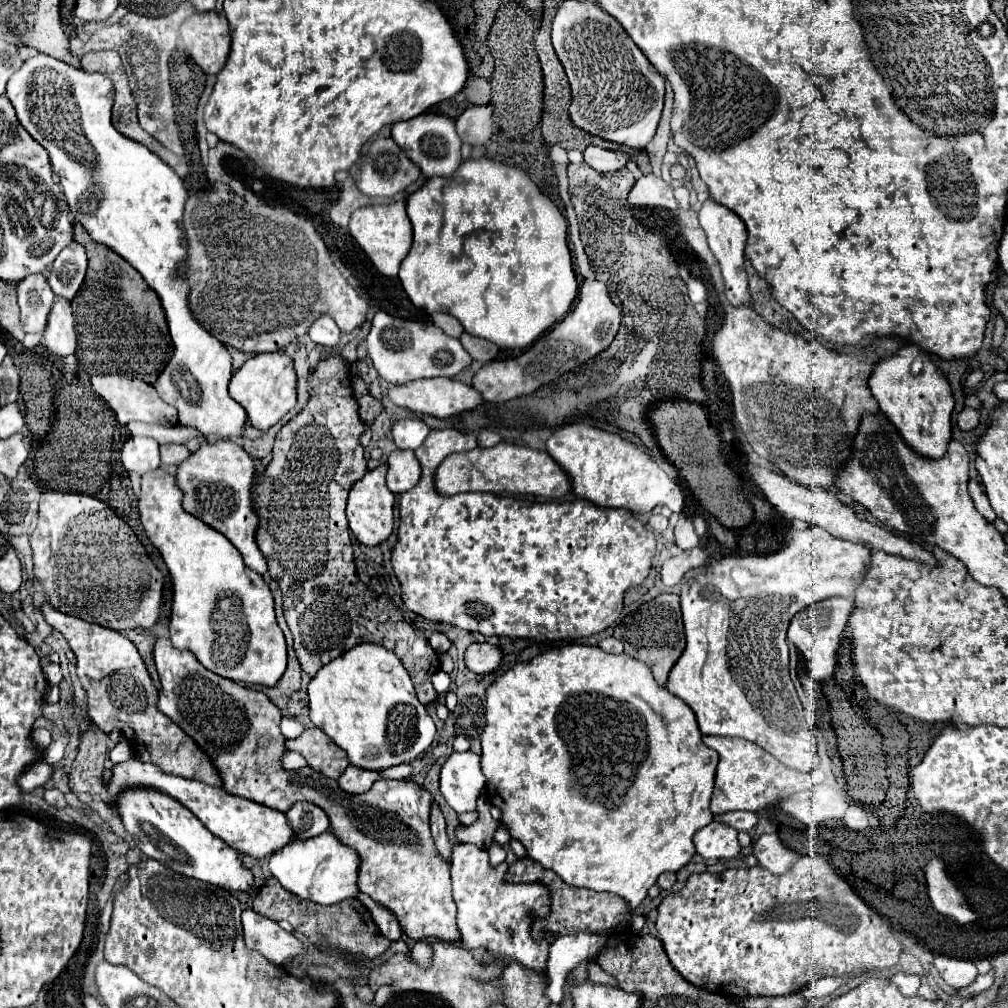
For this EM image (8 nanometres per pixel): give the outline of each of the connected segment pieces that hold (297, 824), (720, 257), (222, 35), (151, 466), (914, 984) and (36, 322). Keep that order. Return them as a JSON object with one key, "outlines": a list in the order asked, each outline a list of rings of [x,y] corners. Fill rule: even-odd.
{"outlines":[[[[297,802],[291,810],[285,812],[285,816],[287,816],[287,822],[291,824],[291,830],[295,832],[295,840],[301,840],[301,842],[329,828],[327,814],[311,802]]],[[[707,198],[699,210],[699,222],[701,228],[707,234],[707,242],[711,252],[715,254],[719,266],[721,266],[721,274],[725,280],[725,296],[731,304],[751,304],[751,296],[749,296],[749,288],[747,288],[747,274],[743,268],[745,262],[745,244],[747,244],[747,228],[743,226],[743,222],[735,216],[735,212],[729,212],[729,208],[723,208],[719,202]]],[[[195,12],[181,24],[179,34],[189,58],[205,74],[219,74],[231,46],[227,18],[217,12]]],[[[129,438],[121,450],[121,462],[127,472],[145,474],[159,468],[159,444],[153,438]]],[[[893,974],[891,982],[897,984],[897,988],[905,994],[905,996],[915,996],[917,988],[919,988],[919,976],[917,974]]],[[[41,274],[25,278],[17,286],[17,296],[23,330],[31,332],[31,328],[45,328],[49,310],[53,306],[53,292],[47,286],[47,278]]]]}

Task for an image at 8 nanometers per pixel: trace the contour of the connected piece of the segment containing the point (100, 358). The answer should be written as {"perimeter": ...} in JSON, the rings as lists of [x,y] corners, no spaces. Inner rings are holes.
{"perimeter":[[[77,222],[75,240],[87,248],[89,270],[83,288],[71,302],[79,336],[75,356],[81,368],[89,374],[123,374],[127,378],[155,384],[173,352],[161,302],[127,260],[89,238],[91,236],[87,236]]]}

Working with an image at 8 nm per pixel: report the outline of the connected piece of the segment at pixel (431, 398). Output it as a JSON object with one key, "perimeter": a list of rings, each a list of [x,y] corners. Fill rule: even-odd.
{"perimeter":[[[423,378],[423,380],[409,382],[409,384],[393,386],[387,392],[387,396],[393,404],[397,404],[401,408],[407,408],[407,410],[419,412],[419,414],[427,414],[427,416],[435,416],[435,418],[449,418],[449,416],[457,416],[463,412],[471,412],[483,404],[483,398],[479,396],[479,392],[473,386],[467,386],[453,378]]]}

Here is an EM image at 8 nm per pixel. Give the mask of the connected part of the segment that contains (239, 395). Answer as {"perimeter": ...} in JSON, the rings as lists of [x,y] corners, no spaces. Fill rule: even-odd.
{"perimeter":[[[271,352],[271,354],[257,354],[251,360],[247,360],[239,372],[229,382],[231,398],[235,398],[247,412],[247,420],[251,426],[259,430],[269,430],[275,426],[293,406],[297,400],[295,390],[295,370],[293,360],[285,352]]]}

